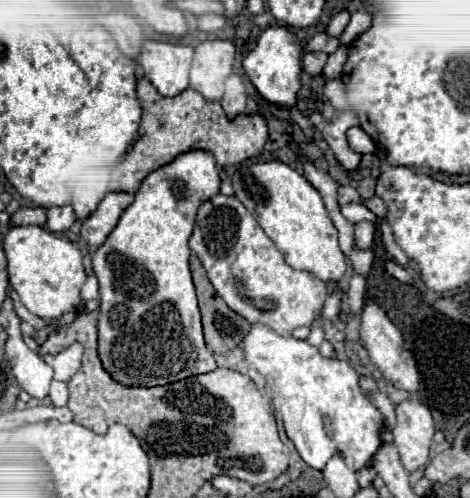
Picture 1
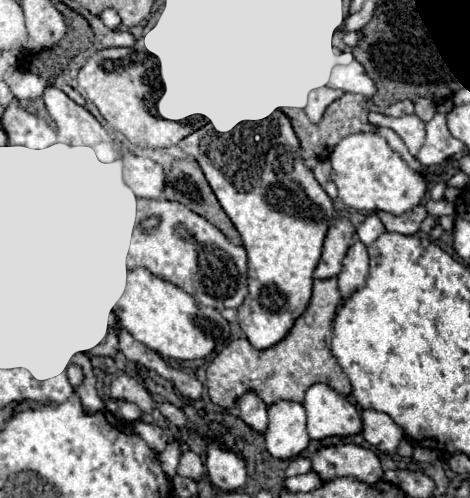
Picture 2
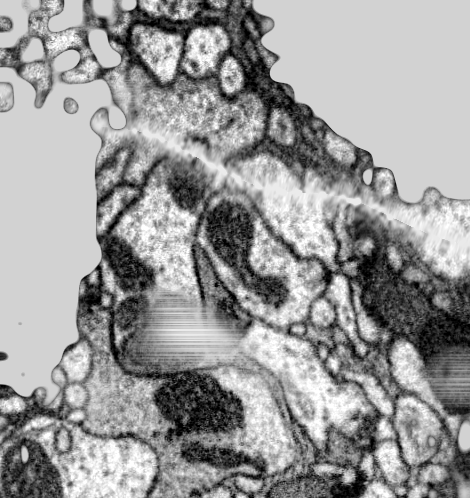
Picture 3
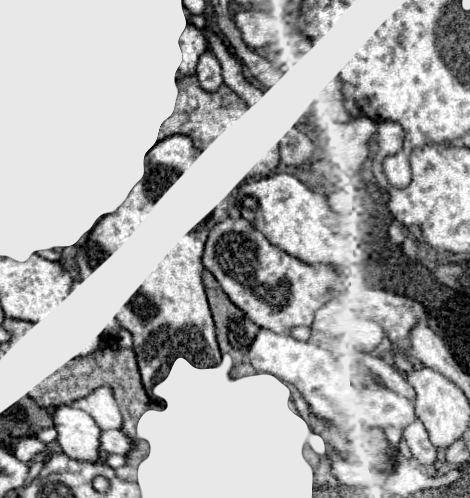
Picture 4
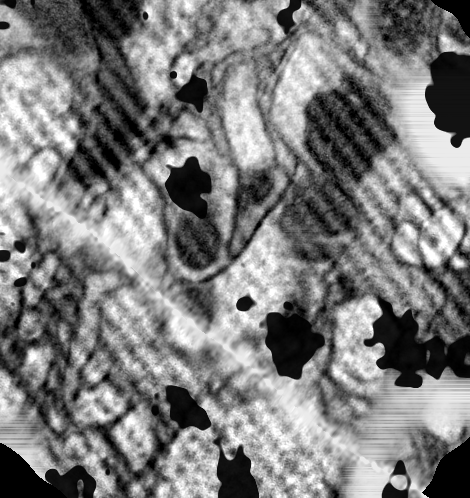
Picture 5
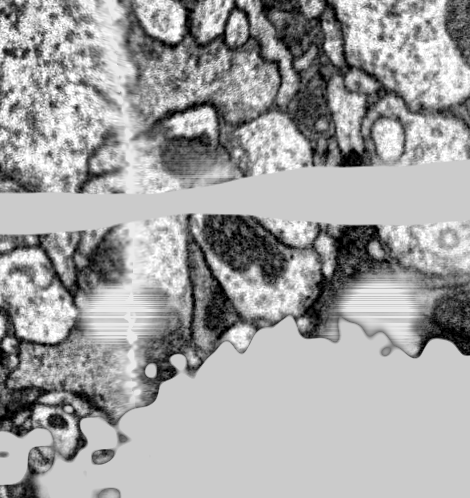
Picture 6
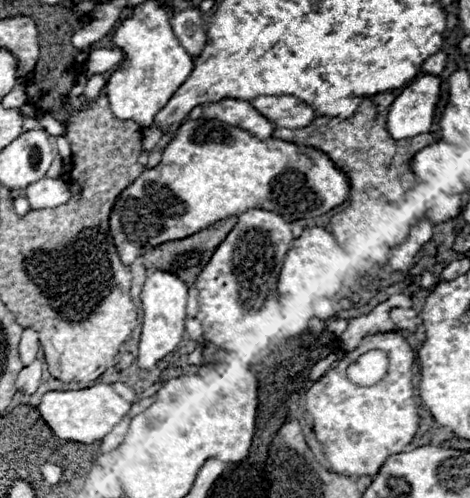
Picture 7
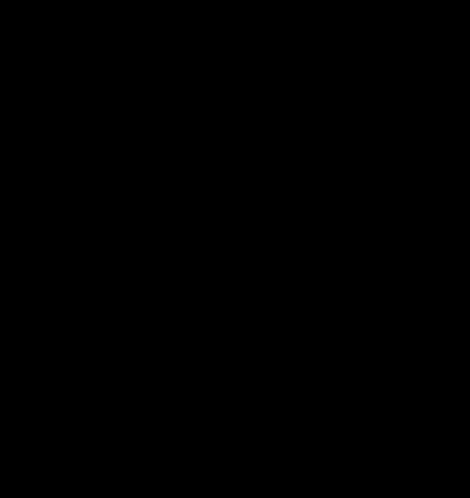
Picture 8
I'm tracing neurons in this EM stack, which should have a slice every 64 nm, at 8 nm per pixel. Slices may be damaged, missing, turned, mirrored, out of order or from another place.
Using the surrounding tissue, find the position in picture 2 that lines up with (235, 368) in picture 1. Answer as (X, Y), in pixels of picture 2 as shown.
(157, 148)

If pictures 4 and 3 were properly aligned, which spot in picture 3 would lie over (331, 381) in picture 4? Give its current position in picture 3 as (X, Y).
(311, 375)

